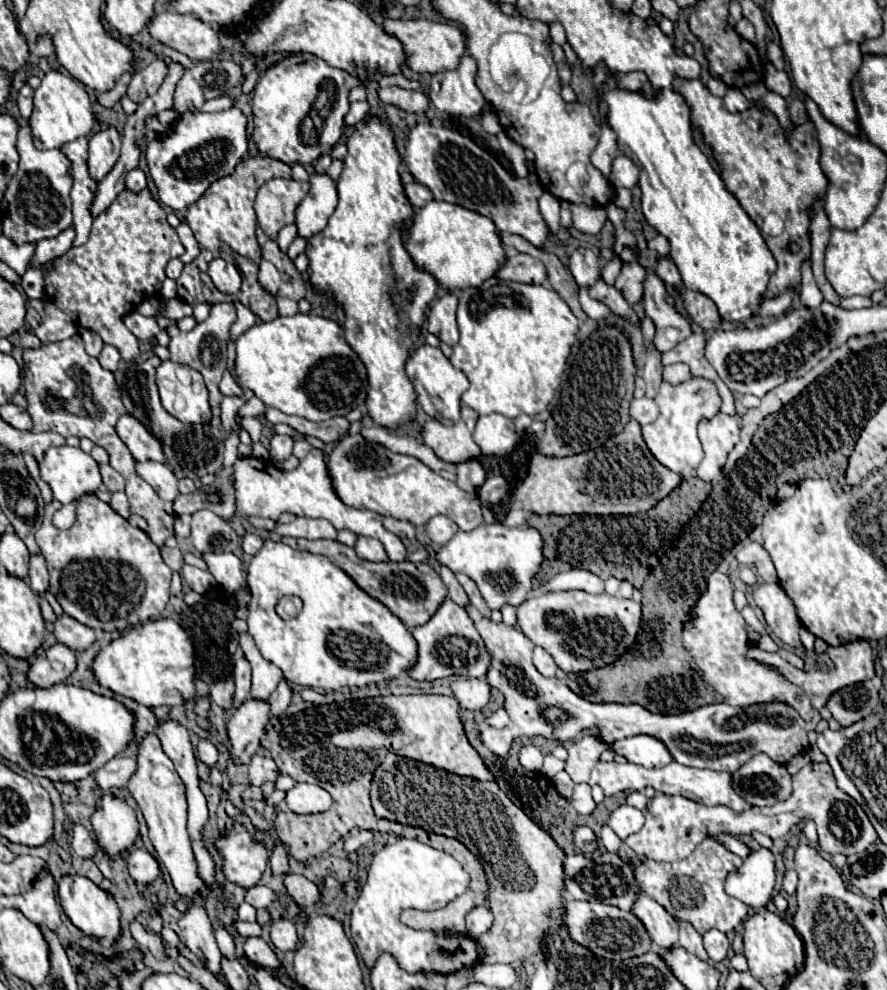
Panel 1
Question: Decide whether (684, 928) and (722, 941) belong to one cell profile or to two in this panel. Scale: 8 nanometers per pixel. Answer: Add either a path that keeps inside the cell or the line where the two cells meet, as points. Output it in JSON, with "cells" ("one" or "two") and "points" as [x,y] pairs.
{"cells":"two","points":[[702,936],[703,943],[705,949],[707,950],[710,962]]}

